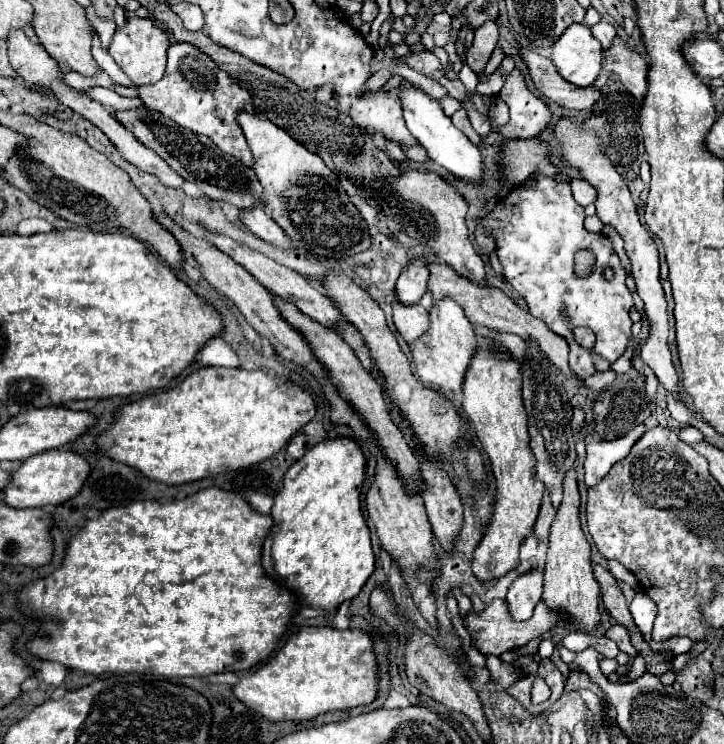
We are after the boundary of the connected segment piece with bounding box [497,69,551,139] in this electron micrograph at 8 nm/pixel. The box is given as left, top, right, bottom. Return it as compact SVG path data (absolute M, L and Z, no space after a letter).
M517 69L505 77L501 97L509 105L511 121L497 131L503 133L507 139L535 137L539 131L543 131L549 125L551 119L549 107L541 97L533 95L527 89L523 75Z

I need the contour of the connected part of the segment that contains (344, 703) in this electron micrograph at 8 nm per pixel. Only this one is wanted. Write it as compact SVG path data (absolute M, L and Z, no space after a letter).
M301 627L285 641L275 657L259 669L241 675L239 683L233 687L233 695L237 695L245 707L251 707L251 711L257 711L269 721L305 721L327 711L367 705L377 695L377 665L371 641L359 629L339 631L333 627Z

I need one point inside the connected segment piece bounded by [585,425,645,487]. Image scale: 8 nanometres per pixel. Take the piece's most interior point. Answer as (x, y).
(602, 456)

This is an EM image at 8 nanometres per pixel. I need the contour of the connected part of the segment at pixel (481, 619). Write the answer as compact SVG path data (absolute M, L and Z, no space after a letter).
M493 599L491 603L485 605L485 609L483 609L481 613L469 609L467 615L461 617L461 621L463 621L463 627L465 627L465 629L469 631L469 635L471 635L471 645L473 645L477 651L481 651L481 653L485 653L485 655L497 655L497 657L499 657L499 655L505 653L507 649L523 647L523 645L529 643L531 639L535 639L535 637L539 637L541 633L549 631L553 625L559 623L559 615L555 615L553 611L549 611L547 605L545 605L543 601L539 601L537 607L535 607L535 611L533 611L533 617L519 623L519 621L513 621L513 619L511 619L511 615L509 615L509 611L507 611L507 603L505 603L503 599Z

